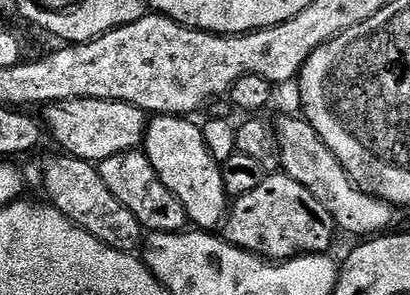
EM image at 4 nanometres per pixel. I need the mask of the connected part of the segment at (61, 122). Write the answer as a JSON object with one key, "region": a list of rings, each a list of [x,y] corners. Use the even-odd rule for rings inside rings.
{"region":[[[68,99],[44,108],[43,123],[62,152],[94,165],[115,153],[138,150],[145,141],[146,112],[130,103],[106,99]]]}

